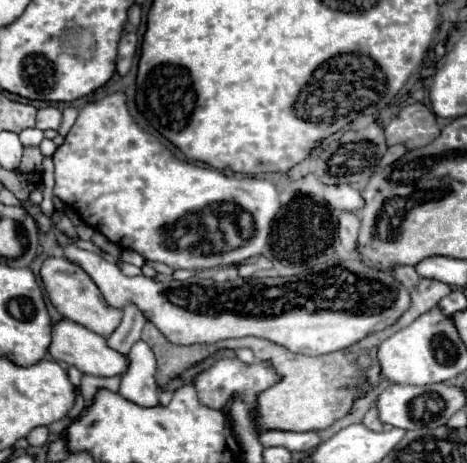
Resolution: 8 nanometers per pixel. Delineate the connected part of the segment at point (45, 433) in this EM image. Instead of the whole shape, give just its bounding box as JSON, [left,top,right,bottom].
[26,427,49,445]

